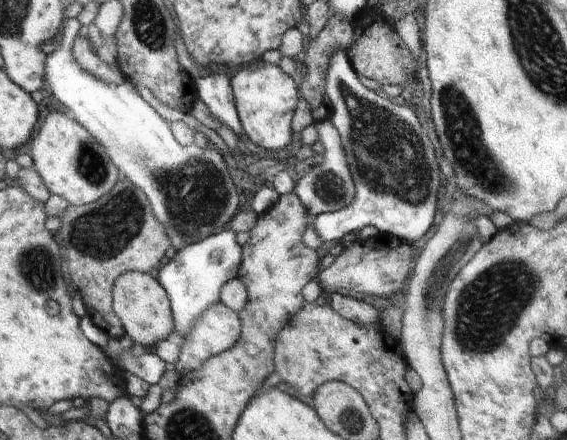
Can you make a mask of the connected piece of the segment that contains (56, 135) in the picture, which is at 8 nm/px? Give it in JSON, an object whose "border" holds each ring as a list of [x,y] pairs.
{"border":[[[59,105],[47,115],[45,123],[39,129],[31,143],[32,167],[38,171],[45,187],[51,194],[60,195],[71,205],[82,206],[105,195],[117,183],[117,169],[112,159],[99,142],[75,118],[69,117]]]}

